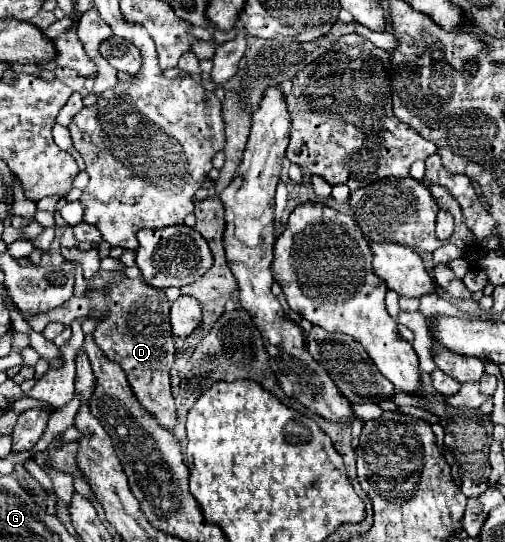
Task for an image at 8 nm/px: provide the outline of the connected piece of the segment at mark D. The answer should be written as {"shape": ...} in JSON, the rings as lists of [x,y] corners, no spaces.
{"shape":[[[121,279],[119,283],[109,283],[111,289],[95,289],[91,291],[91,295],[87,297],[71,297],[67,303],[63,303],[57,309],[45,311],[43,315],[35,315],[35,319],[25,319],[33,331],[41,333],[45,329],[47,323],[51,321],[59,321],[63,325],[71,325],[73,319],[77,317],[85,317],[89,313],[93,313],[95,319],[99,319],[99,325],[95,329],[95,343],[101,347],[101,351],[115,363],[121,365],[121,369],[125,371],[131,389],[135,391],[135,397],[139,399],[139,403],[143,403],[143,407],[147,407],[147,411],[151,411],[151,415],[155,415],[157,423],[161,427],[167,427],[169,431],[173,431],[171,427],[175,425],[177,419],[177,409],[175,409],[175,401],[171,397],[171,383],[169,383],[169,369],[173,367],[175,361],[175,347],[173,347],[173,331],[171,331],[171,323],[169,323],[169,309],[171,303],[167,301],[165,293],[151,285],[147,285],[141,279]]]}

